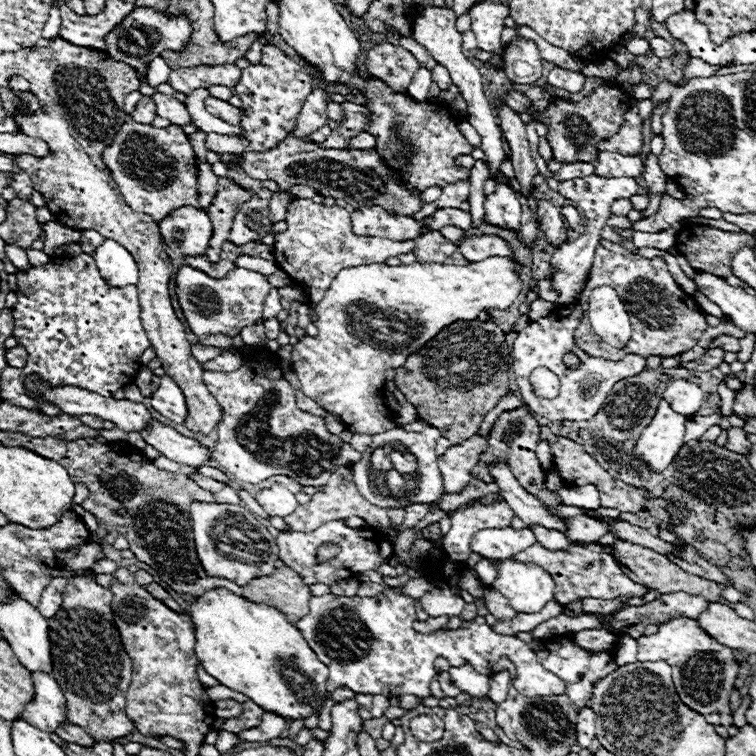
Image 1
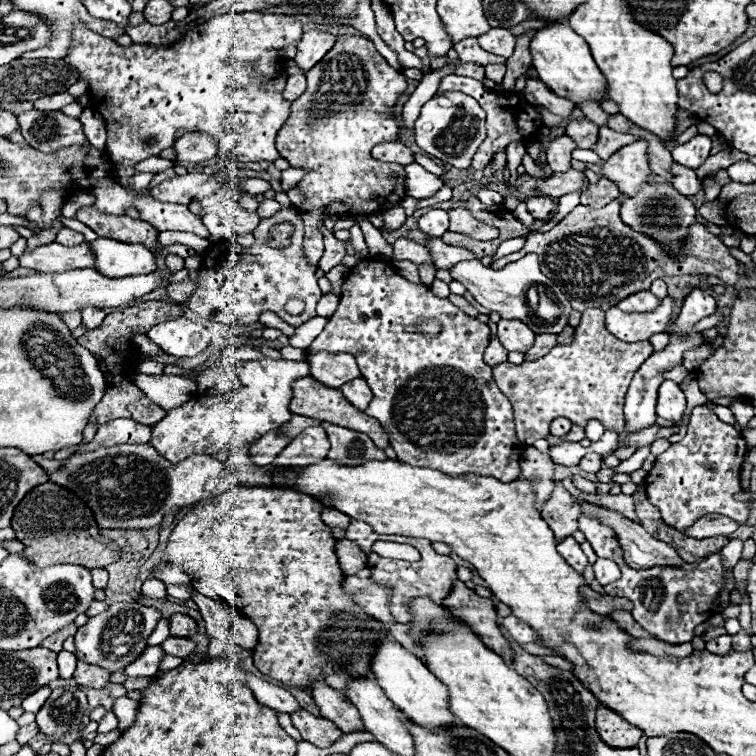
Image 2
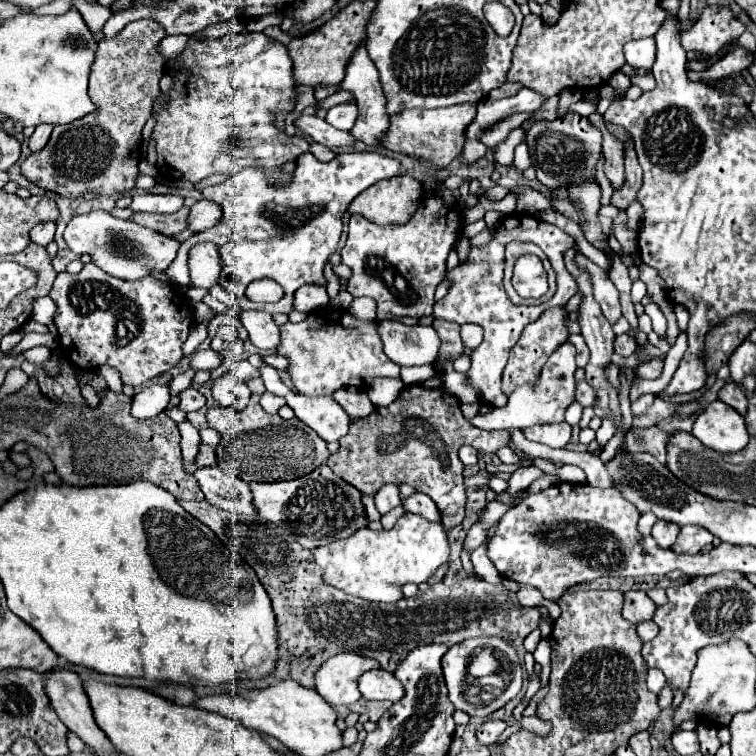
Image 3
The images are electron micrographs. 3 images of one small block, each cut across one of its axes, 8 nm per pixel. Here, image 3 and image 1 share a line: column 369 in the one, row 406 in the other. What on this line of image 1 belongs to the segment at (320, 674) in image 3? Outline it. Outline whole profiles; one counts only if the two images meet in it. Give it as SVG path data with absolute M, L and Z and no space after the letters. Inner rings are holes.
M660 400L656 416L644 428L636 452L658 472L664 470L684 446L686 416L674 412L666 400Z

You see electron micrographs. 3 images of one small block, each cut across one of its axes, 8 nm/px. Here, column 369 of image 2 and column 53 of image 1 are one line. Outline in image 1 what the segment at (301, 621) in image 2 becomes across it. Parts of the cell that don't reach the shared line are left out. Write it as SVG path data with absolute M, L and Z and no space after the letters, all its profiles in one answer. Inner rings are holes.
M72 576L68 578L68 586L62 594L62 610L56 612L48 620L48 636L50 636L50 654L52 654L52 676L60 684L66 696L66 720L70 724L78 724L84 728L94 740L116 740L132 734L134 722L126 716L126 690L130 686L132 662L120 642L118 628L114 624L112 612L112 592L96 584L92 576Z

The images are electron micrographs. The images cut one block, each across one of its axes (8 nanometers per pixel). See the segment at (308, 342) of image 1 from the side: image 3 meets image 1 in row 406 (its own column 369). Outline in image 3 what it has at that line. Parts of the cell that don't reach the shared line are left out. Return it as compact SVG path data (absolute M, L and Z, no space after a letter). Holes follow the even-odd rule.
M326 308L312 312L304 322L286 322L278 354L290 360L290 378L300 394L306 396L330 396L344 386L356 386L366 390L374 378L400 378L400 368L392 360L386 360L382 342L376 332L378 322L360 322L346 310Z

